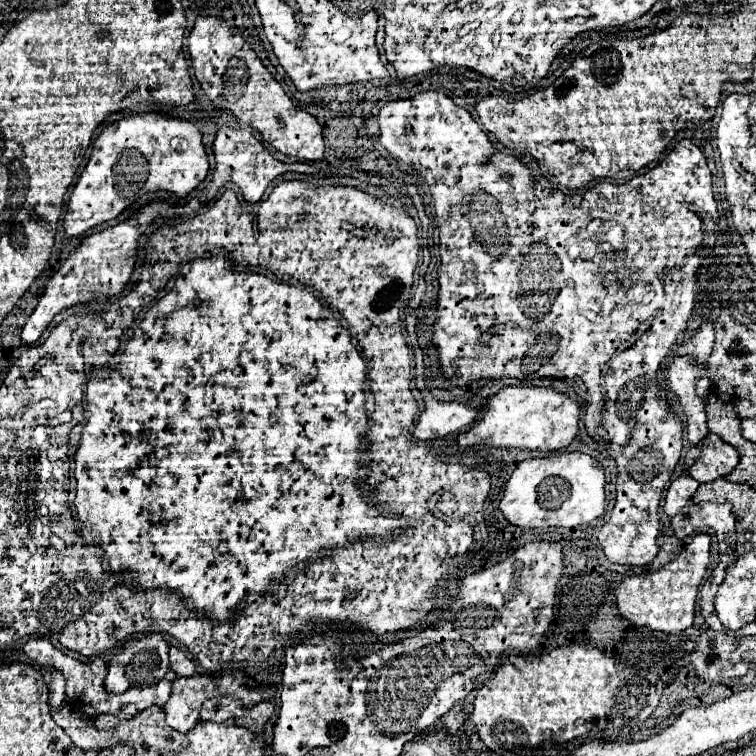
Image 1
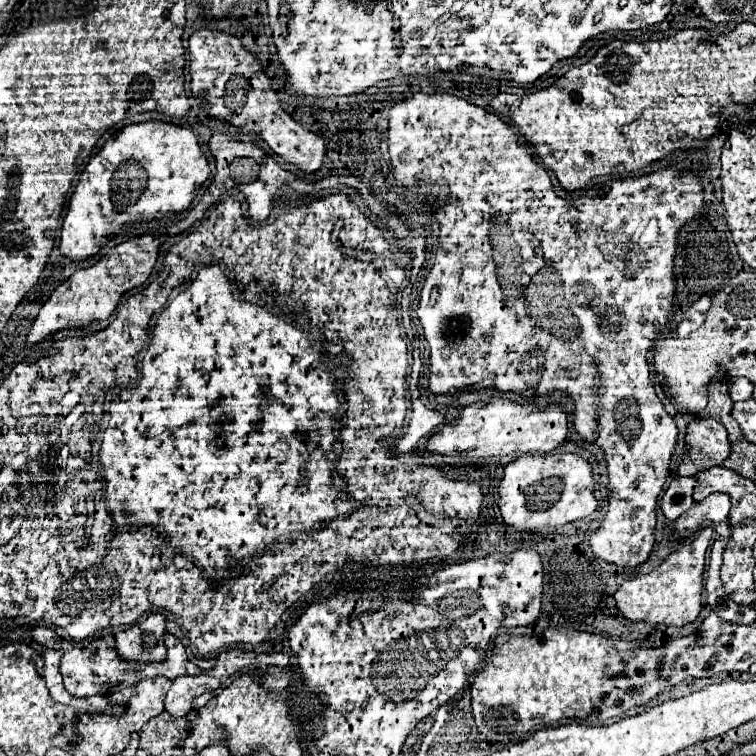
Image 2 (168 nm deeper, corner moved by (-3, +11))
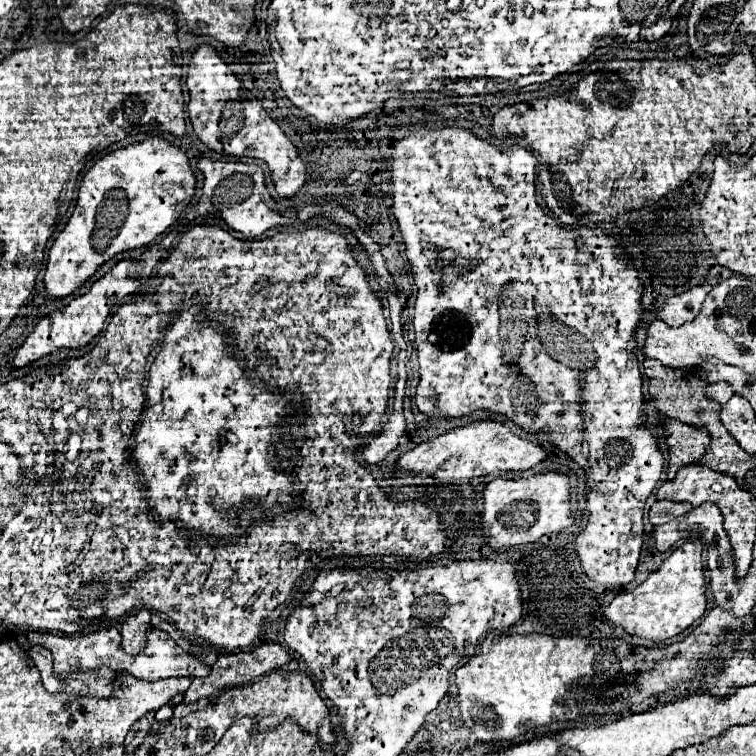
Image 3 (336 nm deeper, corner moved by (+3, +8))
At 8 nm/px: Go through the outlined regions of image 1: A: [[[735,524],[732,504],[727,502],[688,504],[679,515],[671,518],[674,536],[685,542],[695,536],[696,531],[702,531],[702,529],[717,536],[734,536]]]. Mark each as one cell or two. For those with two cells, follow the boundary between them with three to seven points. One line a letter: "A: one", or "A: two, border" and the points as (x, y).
A: one

